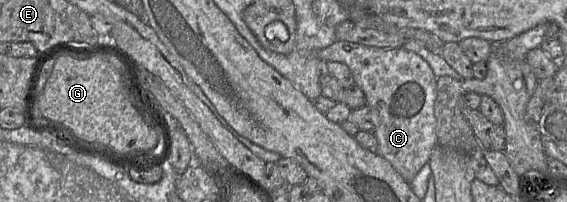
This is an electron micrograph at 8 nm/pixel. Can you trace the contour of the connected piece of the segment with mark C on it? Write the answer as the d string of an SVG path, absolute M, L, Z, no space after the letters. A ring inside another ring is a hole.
M335 41L318 52L319 59L325 64L329 61L345 64L351 71L355 84L364 92L366 104L374 112L373 131L378 149L376 154L391 163L401 177L411 182L438 145L434 105L437 98L437 77L430 65L420 55L404 48L378 48L349 41Z

